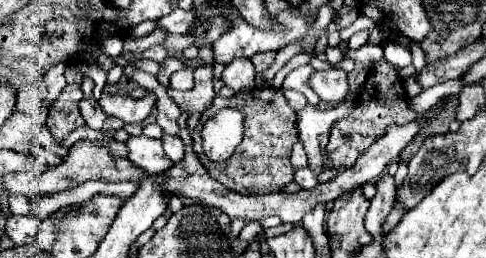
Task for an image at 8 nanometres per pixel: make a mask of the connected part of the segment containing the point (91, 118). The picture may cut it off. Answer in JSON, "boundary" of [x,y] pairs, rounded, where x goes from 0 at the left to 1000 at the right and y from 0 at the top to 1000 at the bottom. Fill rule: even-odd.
{"boundary":[[[181,380],[181,388],[165,395],[165,442],[173,450],[177,488],[185,488],[193,504],[206,504],[210,481],[214,481],[214,465],[218,465],[214,426],[202,411],[202,395],[193,380]]]}

